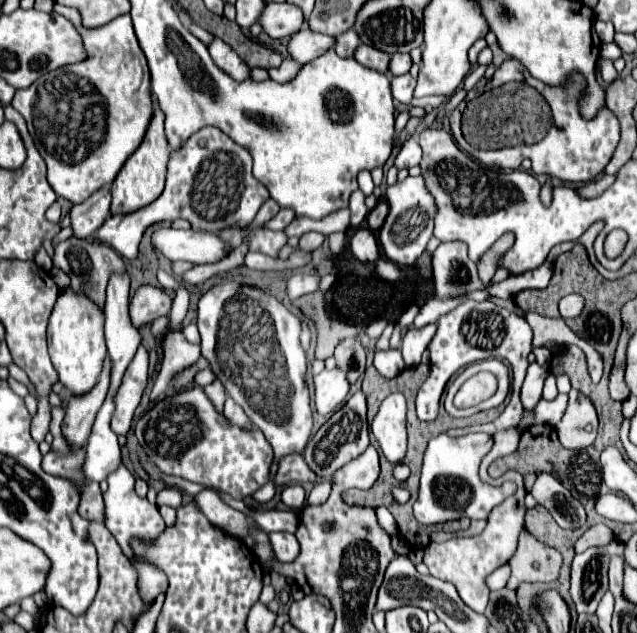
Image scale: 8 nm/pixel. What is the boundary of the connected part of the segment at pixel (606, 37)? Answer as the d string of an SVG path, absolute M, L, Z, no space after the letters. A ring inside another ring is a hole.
M596 21L596 33L604 43L610 43L614 39L614 25L606 21Z

